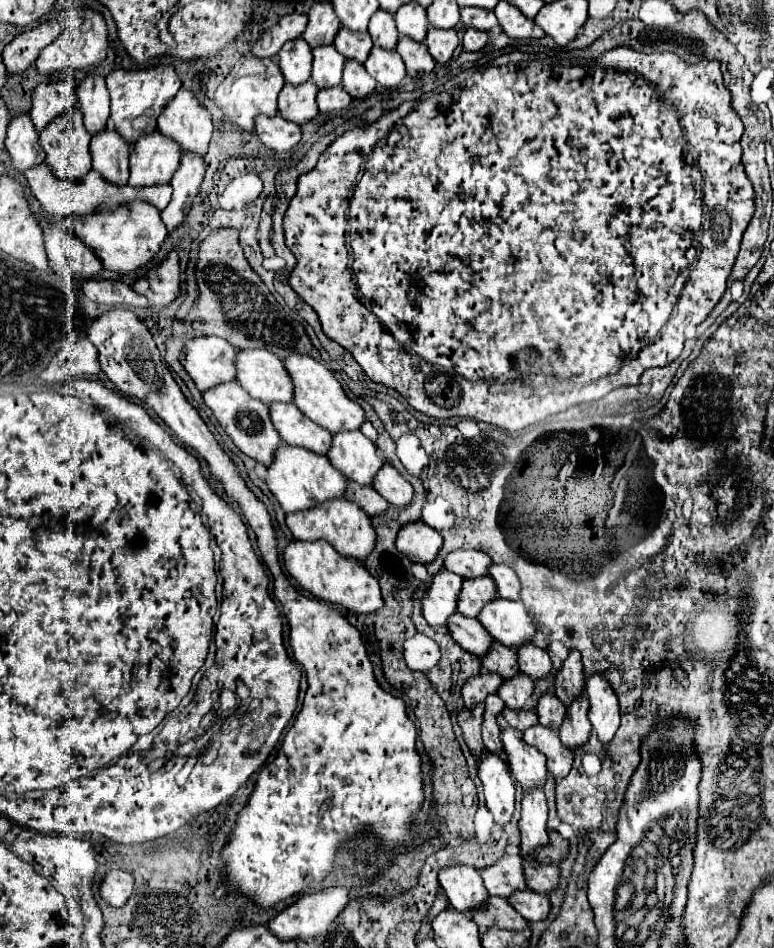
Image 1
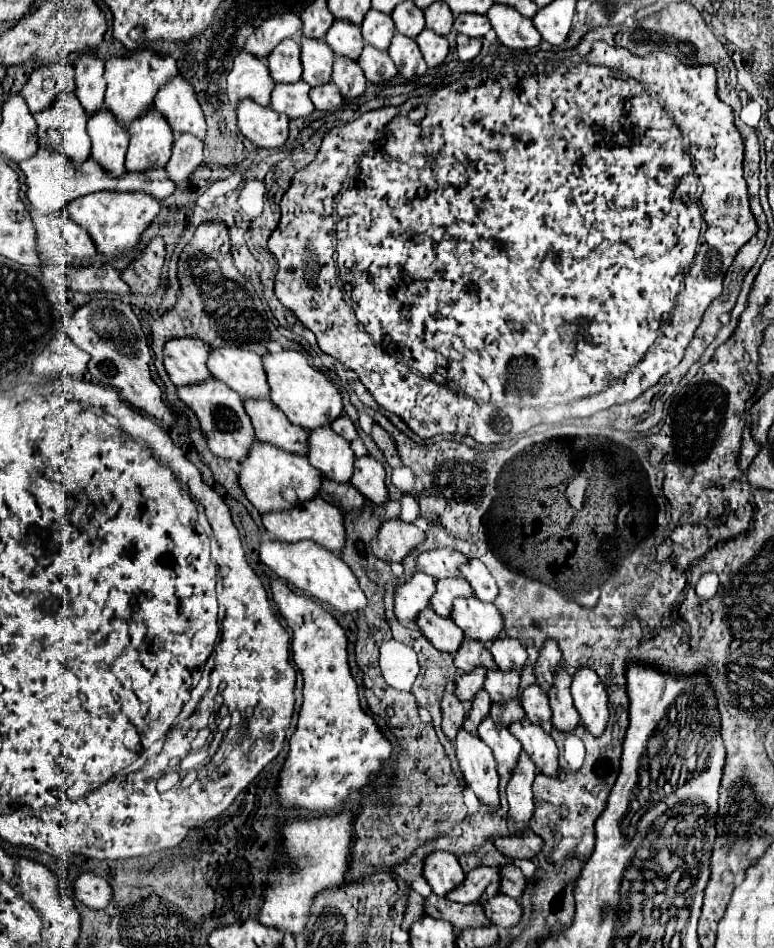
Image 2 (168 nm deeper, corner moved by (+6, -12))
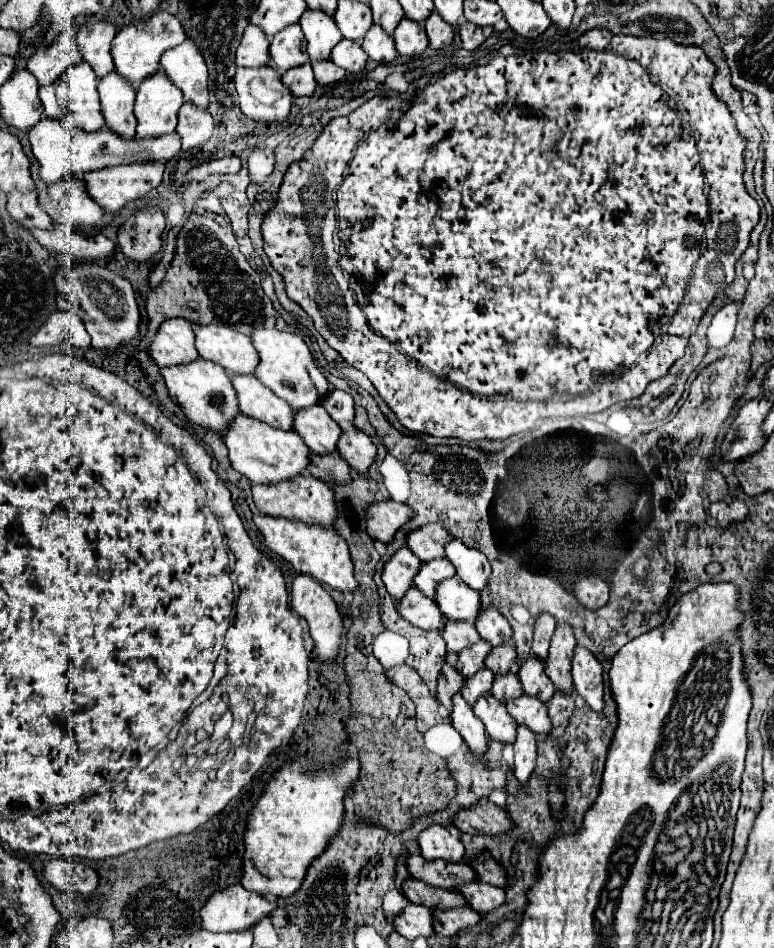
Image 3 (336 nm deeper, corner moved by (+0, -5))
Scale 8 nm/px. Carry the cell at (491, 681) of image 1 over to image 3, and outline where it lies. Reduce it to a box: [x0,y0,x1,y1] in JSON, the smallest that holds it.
[457,640,491,678]

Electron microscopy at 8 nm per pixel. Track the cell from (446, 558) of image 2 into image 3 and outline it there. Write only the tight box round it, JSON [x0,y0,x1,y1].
[407,524,455,562]

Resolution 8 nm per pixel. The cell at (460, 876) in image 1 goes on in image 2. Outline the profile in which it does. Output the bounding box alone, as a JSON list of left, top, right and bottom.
[423,851,465,897]

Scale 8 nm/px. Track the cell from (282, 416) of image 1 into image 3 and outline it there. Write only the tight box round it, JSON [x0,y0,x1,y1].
[231,376,295,430]

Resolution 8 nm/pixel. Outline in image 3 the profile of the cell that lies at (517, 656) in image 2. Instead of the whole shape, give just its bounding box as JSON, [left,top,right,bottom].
[475,608,513,648]

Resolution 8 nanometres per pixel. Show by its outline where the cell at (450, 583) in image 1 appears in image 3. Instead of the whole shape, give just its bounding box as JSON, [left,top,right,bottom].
[381,548,421,600]

